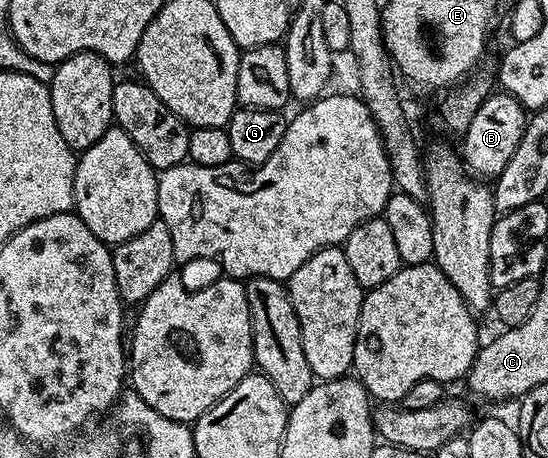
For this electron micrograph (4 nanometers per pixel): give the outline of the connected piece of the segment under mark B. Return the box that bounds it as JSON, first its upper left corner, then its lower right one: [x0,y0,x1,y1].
[461,91,528,179]

